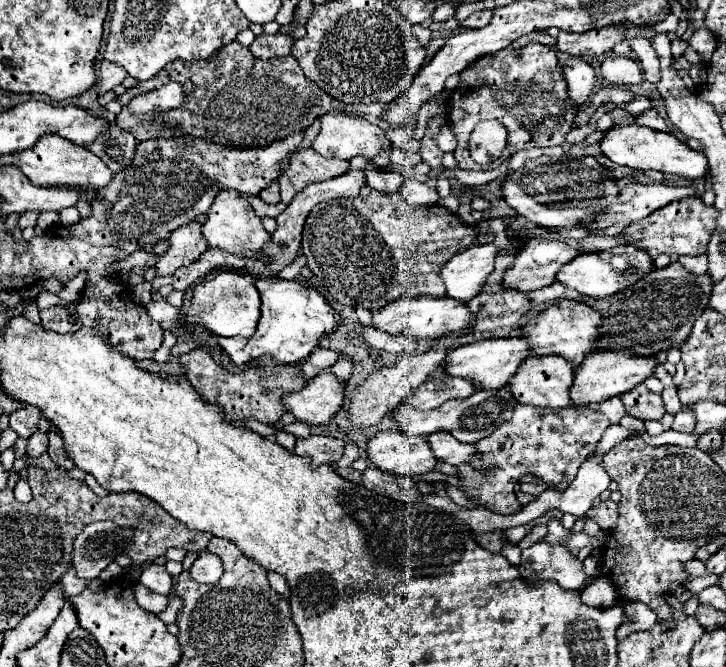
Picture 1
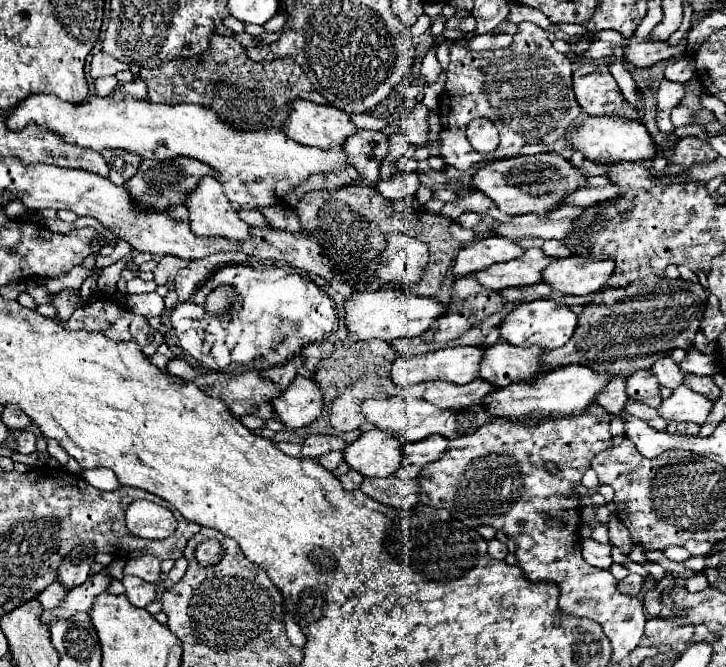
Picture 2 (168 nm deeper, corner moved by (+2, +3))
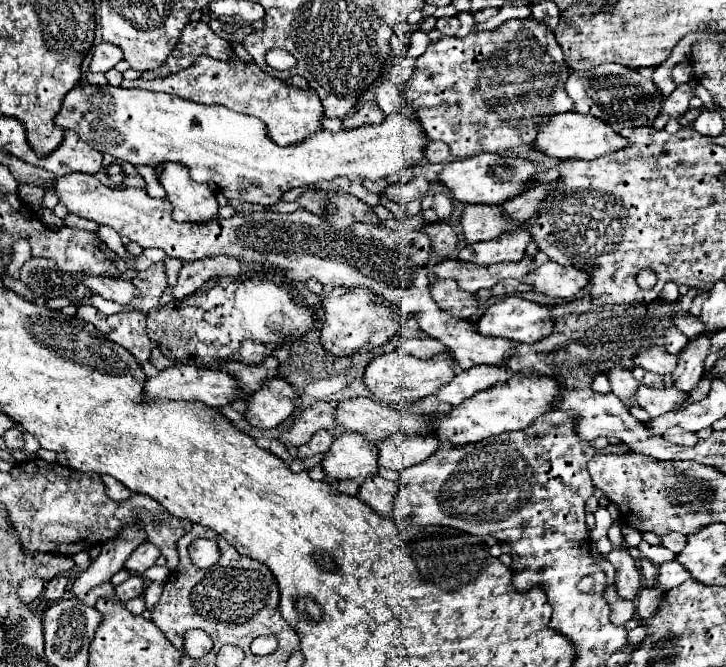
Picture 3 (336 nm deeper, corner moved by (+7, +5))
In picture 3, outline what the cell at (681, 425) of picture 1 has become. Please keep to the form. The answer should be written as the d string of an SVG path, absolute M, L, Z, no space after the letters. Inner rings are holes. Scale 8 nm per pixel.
M671 427L663 433L663 437L671 443L677 443L677 445L695 445L699 441L697 433L693 431L685 431L683 427Z

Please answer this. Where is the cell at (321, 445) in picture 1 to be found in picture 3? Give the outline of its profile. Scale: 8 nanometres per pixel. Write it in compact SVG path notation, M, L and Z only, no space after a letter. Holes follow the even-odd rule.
M317 431L305 445L299 447L299 459L309 459L317 453L327 453L333 443L333 435L329 431Z

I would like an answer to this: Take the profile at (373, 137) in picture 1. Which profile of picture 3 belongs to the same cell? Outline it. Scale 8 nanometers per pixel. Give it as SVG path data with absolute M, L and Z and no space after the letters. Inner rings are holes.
M201 55L195 65L189 69L177 71L175 75L169 75L165 79L153 79L153 81L123 81L123 87L135 87L135 89L149 89L149 91L163 91L171 93L183 99L191 99L195 103L205 105L223 105L231 111L253 115L261 119L269 127L269 137L277 145L291 145L291 143L303 143L309 135L315 135L323 129L323 105L313 89L295 89L279 79L267 75L257 67L257 63L225 63L211 59L207 55Z

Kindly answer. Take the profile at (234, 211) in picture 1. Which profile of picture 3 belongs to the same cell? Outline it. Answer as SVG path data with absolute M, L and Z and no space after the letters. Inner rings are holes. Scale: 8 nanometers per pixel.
M165 163L159 175L173 205L173 219L177 223L209 223L217 219L219 203L211 187L189 177L189 169L181 163Z

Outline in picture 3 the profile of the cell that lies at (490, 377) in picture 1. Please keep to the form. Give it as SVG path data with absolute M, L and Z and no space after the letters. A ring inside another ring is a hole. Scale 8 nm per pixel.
M391 351L391 353L375 357L365 369L365 385L385 405L413 403L425 395L435 393L441 385L451 383L453 377L455 377L455 359L451 353L441 353L441 355L435 355L433 359L423 361L403 351Z

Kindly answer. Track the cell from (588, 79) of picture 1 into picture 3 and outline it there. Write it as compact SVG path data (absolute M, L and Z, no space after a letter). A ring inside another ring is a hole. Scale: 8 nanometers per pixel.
M625 67L621 73L609 73L605 77L599 75L599 77L587 79L587 77L571 75L565 81L565 91L573 99L577 113L589 113L621 129L651 125L653 119L659 115L661 101L663 101L653 81L647 77L641 77L639 73L635 73L635 69L629 69L629 67Z

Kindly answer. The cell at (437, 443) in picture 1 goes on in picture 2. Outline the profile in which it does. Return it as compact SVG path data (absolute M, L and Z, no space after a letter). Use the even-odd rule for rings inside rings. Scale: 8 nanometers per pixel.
M432 435L428 439L422 439L422 441L412 443L412 445L404 445L402 447L402 453L404 453L402 465L424 467L424 465L444 457L446 455L446 445L448 445L448 439L438 437L438 435Z

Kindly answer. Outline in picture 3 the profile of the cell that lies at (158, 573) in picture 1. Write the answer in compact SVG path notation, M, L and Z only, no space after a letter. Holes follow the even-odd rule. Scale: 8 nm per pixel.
M141 545L141 547L137 547L133 553L131 553L131 557L127 559L127 563L125 563L125 569L129 571L129 573L135 573L135 575L143 575L151 565L155 565L155 561L157 561L157 557L159 557L159 549L155 547L155 545Z

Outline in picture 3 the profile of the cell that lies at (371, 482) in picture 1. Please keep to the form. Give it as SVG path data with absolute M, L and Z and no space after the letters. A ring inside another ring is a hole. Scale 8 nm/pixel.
M379 475L367 477L359 489L359 499L363 503L367 503L369 507L373 507L373 511L377 511L379 515L385 515L385 517L391 515L395 497L397 497L397 483L387 481Z

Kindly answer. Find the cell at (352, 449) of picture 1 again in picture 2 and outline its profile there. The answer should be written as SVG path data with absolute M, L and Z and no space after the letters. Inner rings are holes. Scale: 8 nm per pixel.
M334 451L334 453L326 453L326 455L322 455L320 459L318 459L318 463L324 467L324 469L328 469L328 471L332 471L332 469L336 469L340 463L342 463L342 451Z

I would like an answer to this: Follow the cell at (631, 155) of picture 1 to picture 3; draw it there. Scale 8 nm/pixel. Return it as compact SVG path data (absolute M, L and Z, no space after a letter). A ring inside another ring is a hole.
M561 113L551 117L547 123L541 125L535 149L559 157L559 159L597 159L603 155L611 155L627 147L627 139L613 131L609 123L601 123L601 119L593 119L593 115L581 115L581 113Z

